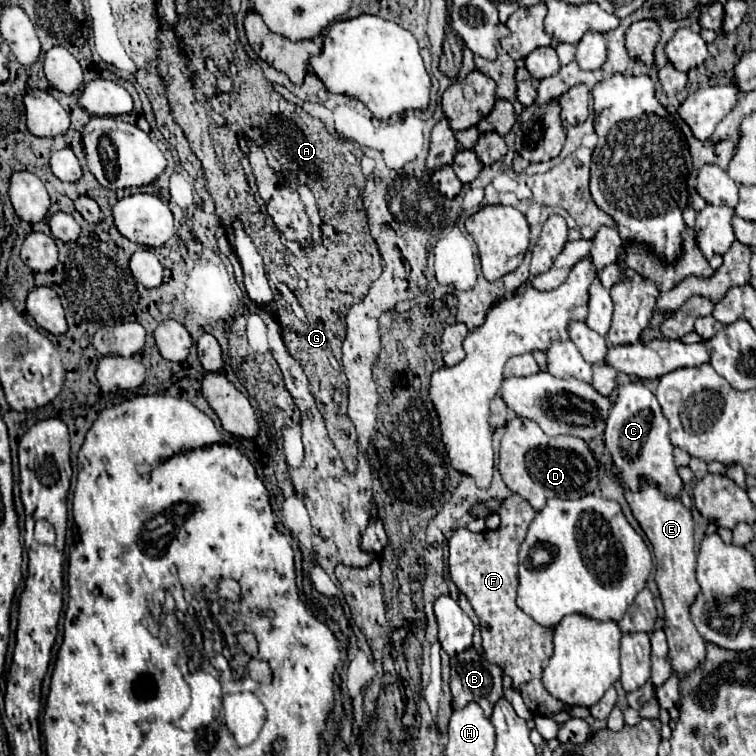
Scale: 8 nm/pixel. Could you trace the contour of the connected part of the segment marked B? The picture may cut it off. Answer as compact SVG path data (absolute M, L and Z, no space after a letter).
M473 648L451 658L451 694L453 704L463 708L467 702L477 702L489 718L495 702L503 696L503 670L489 664Z

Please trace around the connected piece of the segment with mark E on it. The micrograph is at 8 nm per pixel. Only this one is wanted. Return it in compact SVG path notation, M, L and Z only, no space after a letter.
M625 488L625 498L633 510L633 516L643 526L655 558L657 558L657 586L665 606L665 634L669 644L669 662L673 674L683 680L705 660L705 640L699 636L689 608L701 592L695 580L695 542L693 542L693 518L691 512L681 504L681 500L667 500L659 488L643 488L643 492L631 492Z

